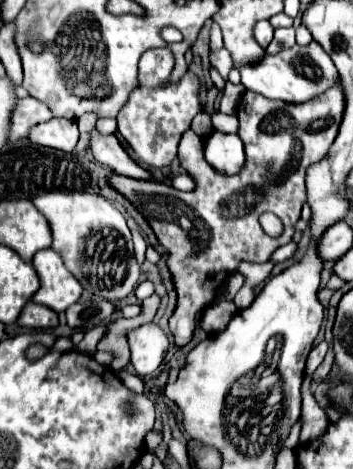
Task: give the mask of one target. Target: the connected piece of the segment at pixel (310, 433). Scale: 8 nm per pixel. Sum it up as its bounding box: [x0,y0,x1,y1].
[301,375,329,443]

